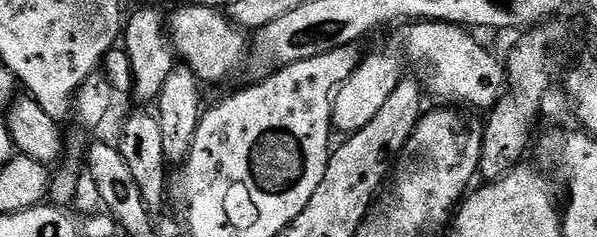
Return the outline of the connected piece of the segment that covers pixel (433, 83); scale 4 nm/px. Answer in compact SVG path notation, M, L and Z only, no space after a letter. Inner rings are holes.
M418 20L411 26L414 27L406 34L406 50L410 53L412 61L423 62L426 65L426 78L430 81L430 90L436 97L446 101L443 103L486 112L497 105L507 93L508 75L503 63L498 63L470 35L473 33L469 29L453 22L433 20Z

